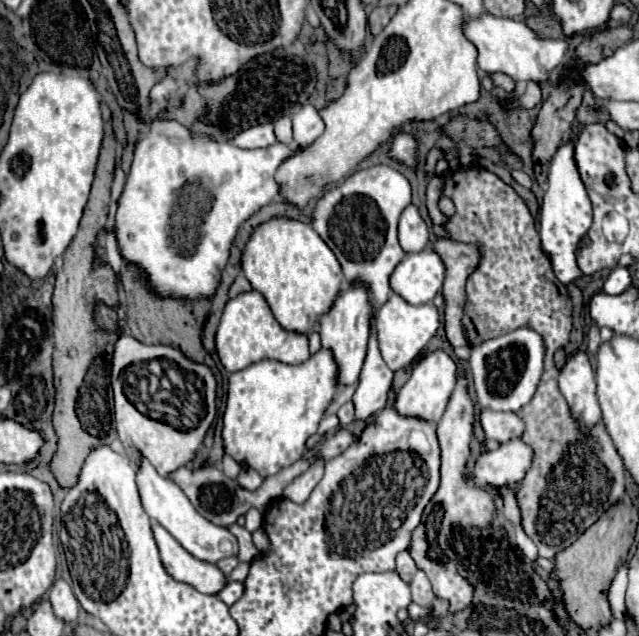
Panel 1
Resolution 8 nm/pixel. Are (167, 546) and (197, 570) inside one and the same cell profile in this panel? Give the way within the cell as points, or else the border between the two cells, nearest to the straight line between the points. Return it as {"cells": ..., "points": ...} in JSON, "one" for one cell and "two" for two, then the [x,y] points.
{"cells":"one","points":[[178,565]]}

